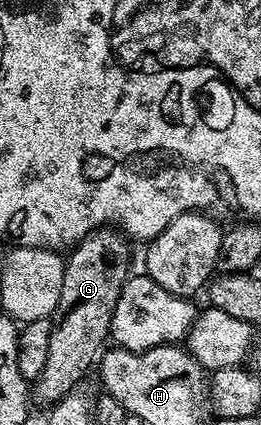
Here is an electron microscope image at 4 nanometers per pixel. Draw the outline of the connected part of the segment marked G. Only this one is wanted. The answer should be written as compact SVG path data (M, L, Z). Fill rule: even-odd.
M103 229L88 235L70 252L71 259L69 255L63 269L59 303L62 314L58 316L59 323L57 319L54 324L45 365L33 383L33 399L37 402L54 405L76 390L80 386L79 378L90 367L92 370L104 346L102 343L108 342L113 309L117 309L117 297L121 297L121 289L129 278L126 242L128 240L122 234Z

